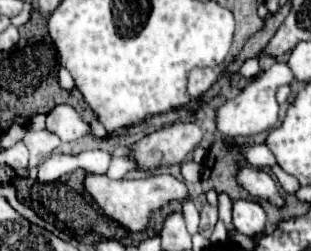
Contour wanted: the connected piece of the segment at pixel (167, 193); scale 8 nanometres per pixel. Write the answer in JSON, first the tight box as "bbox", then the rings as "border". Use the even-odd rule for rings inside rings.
{"bbox":[84,174,188,232],"border":[[[88,174],[84,180],[84,186],[110,218],[114,218],[116,222],[120,222],[122,226],[126,226],[132,232],[144,232],[148,228],[150,216],[156,210],[160,210],[162,206],[170,204],[172,200],[184,202],[188,198],[186,184],[170,174],[156,174],[156,176],[138,178],[138,180],[126,180],[126,178],[110,180],[106,176]]]}

